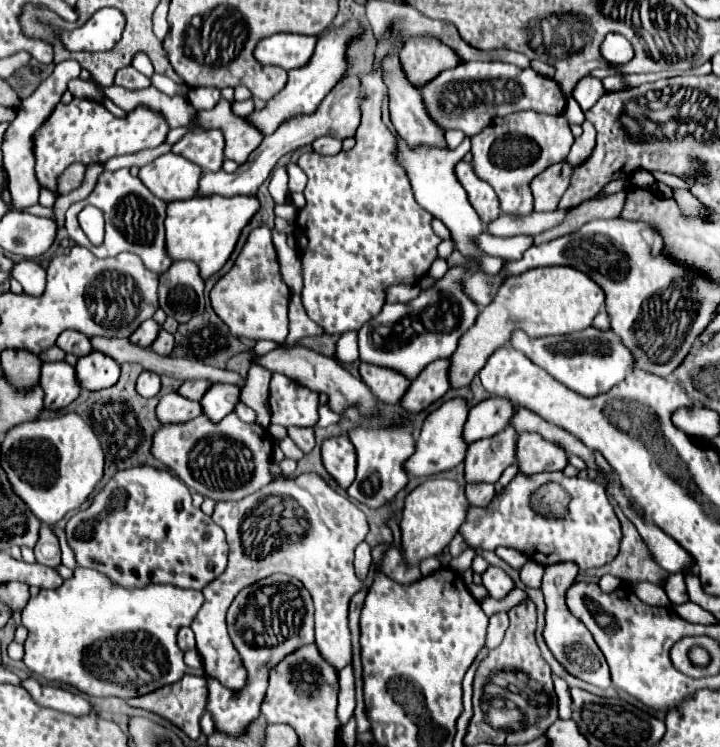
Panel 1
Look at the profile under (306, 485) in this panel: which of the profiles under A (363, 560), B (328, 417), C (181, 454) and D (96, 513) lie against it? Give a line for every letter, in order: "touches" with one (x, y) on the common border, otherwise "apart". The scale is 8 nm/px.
A: touches (353, 557)
B: apart
C: touches (255, 491)
D: touches (227, 553)

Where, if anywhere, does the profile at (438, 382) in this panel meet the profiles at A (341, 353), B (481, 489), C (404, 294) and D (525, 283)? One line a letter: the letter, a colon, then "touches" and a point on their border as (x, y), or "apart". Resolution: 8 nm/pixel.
A: apart
B: apart
C: apart
D: touches (448, 373)

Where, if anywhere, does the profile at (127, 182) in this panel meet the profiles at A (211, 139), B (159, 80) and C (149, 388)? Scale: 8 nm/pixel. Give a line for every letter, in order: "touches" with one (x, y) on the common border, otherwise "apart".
A: apart
B: apart
C: apart

